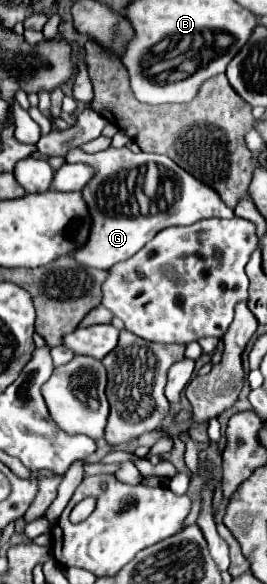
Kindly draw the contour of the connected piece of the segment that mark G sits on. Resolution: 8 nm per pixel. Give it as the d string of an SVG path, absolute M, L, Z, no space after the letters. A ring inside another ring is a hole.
M126 146L124 148L108 148L102 152L89 154L79 148L71 149L66 155L68 163L82 162L94 168L94 178L82 188L82 198L86 206L90 206L92 226L90 238L82 250L74 250L70 254L76 262L82 262L90 268L110 270L116 262L132 258L146 242L150 242L160 230L168 226L186 226L194 224L202 218L234 218L234 210L228 208L222 198L218 198L216 190L210 190L204 182L198 182L192 174L182 170L176 162L168 156L160 154L134 154ZM156 162L162 176L162 186L158 186L158 196L152 200L150 206L140 204L138 200L138 174L142 174L144 164Z

